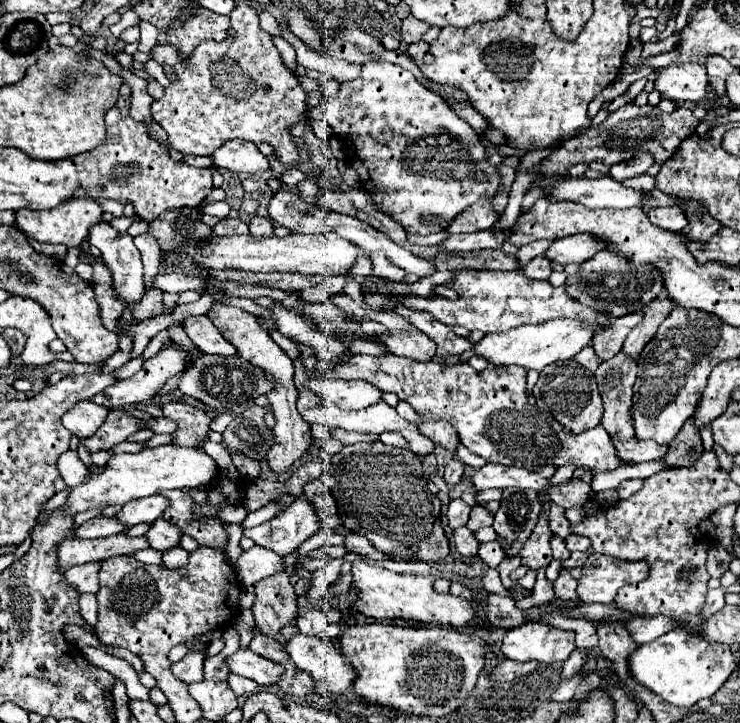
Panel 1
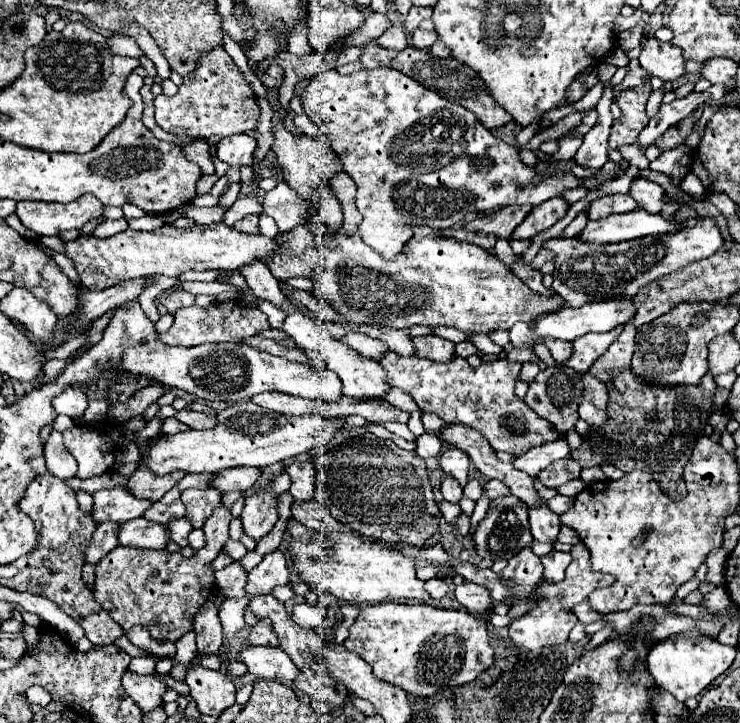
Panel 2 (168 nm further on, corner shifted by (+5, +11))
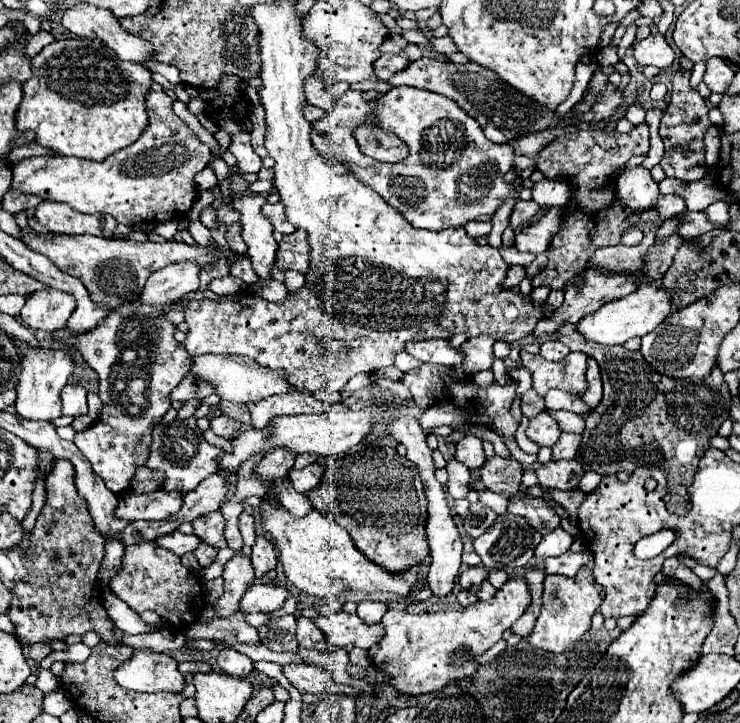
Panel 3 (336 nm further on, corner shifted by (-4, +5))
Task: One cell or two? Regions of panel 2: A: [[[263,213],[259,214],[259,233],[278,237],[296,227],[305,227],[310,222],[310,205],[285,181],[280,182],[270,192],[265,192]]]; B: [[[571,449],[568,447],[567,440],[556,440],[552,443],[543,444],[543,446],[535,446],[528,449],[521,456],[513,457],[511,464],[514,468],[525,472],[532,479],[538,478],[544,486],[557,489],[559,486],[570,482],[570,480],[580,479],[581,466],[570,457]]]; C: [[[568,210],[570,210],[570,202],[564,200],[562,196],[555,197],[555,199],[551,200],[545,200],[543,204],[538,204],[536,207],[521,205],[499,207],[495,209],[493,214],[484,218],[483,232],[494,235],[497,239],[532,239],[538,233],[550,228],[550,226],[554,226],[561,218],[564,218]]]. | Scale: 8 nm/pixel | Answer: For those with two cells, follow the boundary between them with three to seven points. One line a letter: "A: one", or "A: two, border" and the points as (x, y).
A: two, border (263, 213), (269, 215), (275, 221), (280, 235)
B: two, border (569, 456), (550, 463), (538, 477)
C: two, border (532, 207), (511, 232), (511, 238)

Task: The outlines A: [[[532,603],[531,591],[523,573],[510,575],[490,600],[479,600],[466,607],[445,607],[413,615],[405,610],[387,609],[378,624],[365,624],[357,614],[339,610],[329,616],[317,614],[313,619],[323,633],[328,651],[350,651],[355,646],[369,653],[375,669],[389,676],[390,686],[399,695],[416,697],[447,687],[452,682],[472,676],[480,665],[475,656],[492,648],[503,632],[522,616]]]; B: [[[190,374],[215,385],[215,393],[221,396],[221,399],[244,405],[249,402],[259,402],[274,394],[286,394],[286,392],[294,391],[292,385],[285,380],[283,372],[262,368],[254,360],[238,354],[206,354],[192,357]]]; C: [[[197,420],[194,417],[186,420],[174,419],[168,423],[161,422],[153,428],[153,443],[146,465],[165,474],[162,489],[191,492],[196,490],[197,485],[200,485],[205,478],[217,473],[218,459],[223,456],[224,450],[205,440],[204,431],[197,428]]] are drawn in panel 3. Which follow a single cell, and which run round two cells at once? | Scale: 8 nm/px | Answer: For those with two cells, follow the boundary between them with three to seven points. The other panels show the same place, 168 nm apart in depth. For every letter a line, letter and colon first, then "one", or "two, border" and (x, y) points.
A: two, border (380, 622), (384, 627), (384, 635), (367, 650)
B: one
C: one

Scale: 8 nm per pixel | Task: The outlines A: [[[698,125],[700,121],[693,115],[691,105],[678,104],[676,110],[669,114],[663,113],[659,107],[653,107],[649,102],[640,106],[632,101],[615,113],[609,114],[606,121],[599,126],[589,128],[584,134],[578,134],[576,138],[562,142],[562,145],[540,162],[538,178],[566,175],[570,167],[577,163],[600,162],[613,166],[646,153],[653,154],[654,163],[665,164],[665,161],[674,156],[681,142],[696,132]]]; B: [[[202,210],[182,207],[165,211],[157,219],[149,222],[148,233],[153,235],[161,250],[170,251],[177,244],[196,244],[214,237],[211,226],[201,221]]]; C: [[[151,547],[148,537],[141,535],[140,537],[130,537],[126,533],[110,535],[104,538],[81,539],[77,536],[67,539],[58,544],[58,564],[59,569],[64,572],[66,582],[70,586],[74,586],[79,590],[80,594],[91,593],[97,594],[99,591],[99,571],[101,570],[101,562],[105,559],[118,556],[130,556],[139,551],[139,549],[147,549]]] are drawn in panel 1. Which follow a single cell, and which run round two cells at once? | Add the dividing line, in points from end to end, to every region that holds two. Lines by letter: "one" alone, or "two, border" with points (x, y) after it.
A: one
B: one
C: two, border (102, 561), (82, 562), (64, 572)

